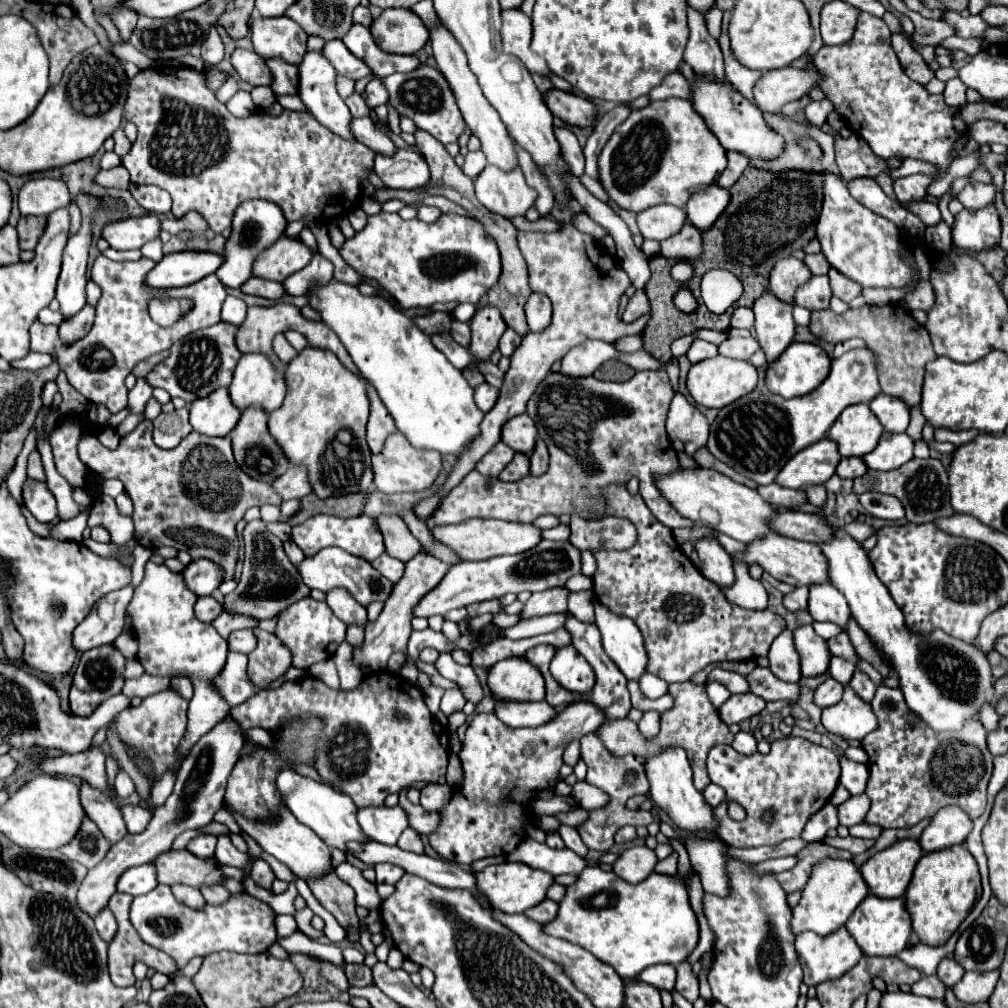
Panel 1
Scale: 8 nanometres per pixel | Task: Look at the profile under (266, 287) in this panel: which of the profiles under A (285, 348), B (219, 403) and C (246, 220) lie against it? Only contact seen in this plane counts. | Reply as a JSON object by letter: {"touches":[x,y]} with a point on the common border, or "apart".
{"A":"apart","B":"apart","C":{"touches":[245,281]}}

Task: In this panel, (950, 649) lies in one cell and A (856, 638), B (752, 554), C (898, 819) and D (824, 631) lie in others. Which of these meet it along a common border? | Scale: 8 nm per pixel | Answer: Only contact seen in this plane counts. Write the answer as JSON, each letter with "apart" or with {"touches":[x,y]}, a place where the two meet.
{"A":{"touches":[859,626]},"B":{"touches":[826,570]},"C":{"touches":[925,721]},"D":{"touches":[831,622]}}

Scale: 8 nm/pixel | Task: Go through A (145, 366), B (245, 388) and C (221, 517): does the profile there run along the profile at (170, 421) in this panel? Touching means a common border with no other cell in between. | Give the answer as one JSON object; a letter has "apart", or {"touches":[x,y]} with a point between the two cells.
{"A":"apart","B":"apart","C":{"touches":[163,447]}}

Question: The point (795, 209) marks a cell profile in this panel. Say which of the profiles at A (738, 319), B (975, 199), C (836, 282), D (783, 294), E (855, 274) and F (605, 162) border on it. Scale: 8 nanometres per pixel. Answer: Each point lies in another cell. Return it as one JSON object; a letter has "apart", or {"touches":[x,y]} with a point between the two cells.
{"A":{"touches":[742,305]},"B":"apart","C":"apart","D":{"touches":[771,269]},"E":{"touches":[821,205]},"F":{"touches":[722,212]}}

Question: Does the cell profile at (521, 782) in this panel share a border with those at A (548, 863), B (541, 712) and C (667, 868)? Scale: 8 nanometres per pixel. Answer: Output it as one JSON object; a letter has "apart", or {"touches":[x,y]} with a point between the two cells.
{"A":{"touches":[516,846]},"B":{"touches":[522,727]},"C":"apart"}

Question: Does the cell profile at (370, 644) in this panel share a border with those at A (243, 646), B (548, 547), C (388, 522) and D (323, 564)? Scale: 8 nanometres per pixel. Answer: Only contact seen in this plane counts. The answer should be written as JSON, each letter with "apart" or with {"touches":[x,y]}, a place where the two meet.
{"A":"apart","B":{"touches":[428,592]},"C":{"touches":[413,557]},"D":{"touches":[390,594]}}

